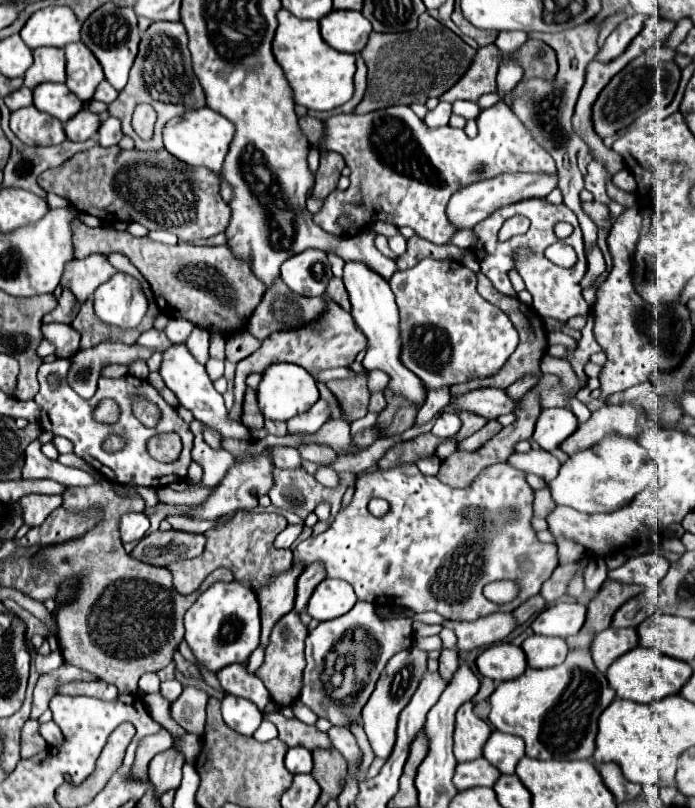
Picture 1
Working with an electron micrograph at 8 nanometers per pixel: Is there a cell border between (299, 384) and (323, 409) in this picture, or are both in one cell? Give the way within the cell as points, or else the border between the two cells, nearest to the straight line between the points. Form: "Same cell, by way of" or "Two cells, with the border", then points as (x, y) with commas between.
Two cells, with the border (287, 422), (288, 419), (293, 419), (296, 415), (301, 415), (308, 411), (320, 398)

